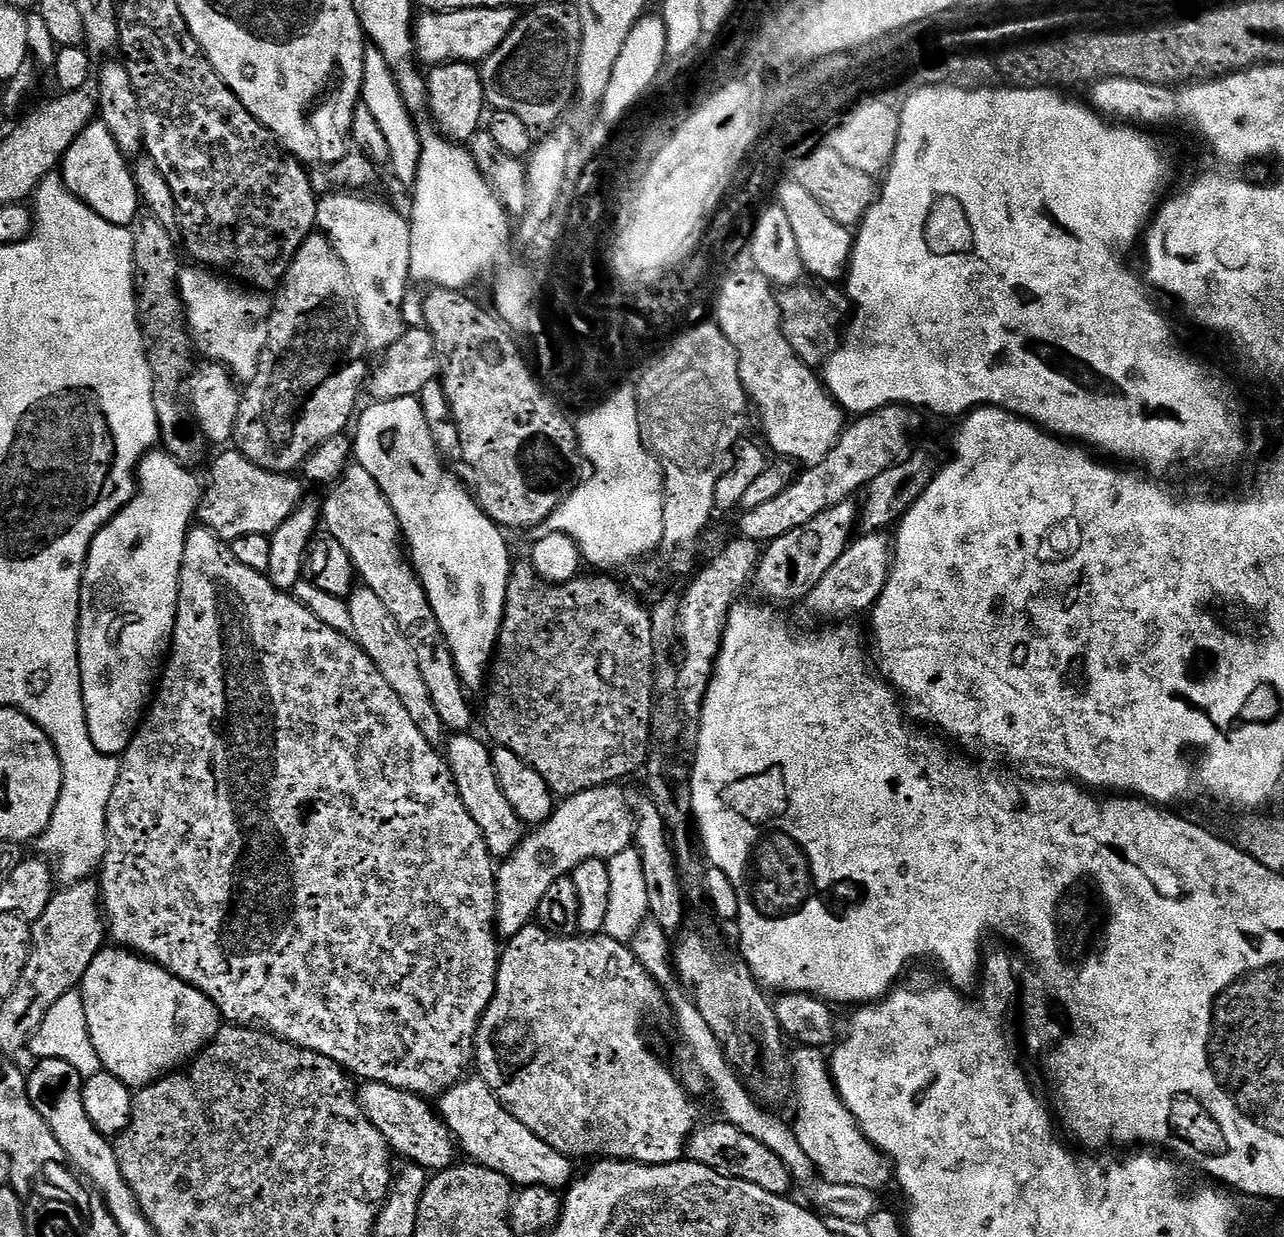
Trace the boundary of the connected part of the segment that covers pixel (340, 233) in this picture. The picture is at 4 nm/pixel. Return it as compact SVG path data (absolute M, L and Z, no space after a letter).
M338 191L319 197L316 206L316 228L327 236L330 246L338 250L342 266L350 274L350 286L356 299L360 331L367 347L382 354L406 331L403 299L410 287L411 223L388 204L371 200L368 194Z

